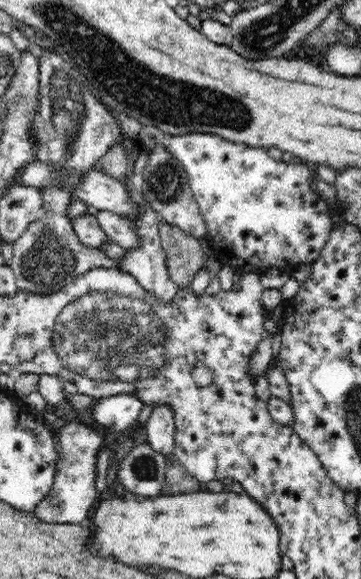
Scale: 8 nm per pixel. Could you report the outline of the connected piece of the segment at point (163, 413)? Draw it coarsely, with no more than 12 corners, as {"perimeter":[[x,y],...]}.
{"perimeter":[[156,405],[147,420],[146,444],[174,454],[175,413]]}

